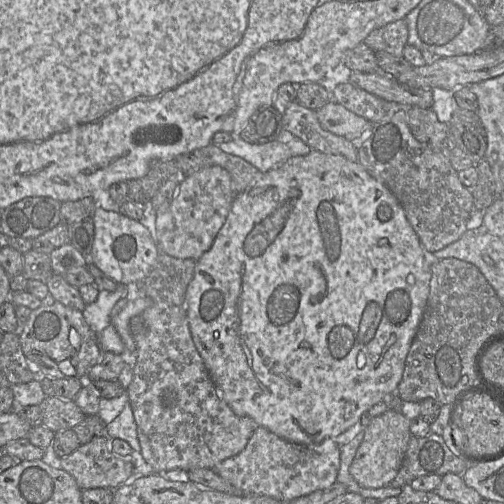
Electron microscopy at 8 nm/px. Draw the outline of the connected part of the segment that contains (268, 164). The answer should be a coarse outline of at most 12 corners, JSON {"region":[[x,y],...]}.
{"region":[[240,136],[217,146],[262,173],[312,150],[296,136],[251,144]]}

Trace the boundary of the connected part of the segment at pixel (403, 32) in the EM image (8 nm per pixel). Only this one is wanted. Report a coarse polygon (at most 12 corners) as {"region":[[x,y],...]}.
{"region":[[405,19],[370,32],[364,42],[374,52],[403,56]]}

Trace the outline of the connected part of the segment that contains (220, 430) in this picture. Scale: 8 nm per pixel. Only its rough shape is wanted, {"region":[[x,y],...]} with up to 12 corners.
{"region":[[185,306],[111,318],[156,473],[216,469],[258,427],[220,397]]}

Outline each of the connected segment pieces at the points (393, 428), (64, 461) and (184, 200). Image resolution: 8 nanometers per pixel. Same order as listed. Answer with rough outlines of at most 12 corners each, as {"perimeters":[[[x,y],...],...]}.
{"perimeters":[[[372,418],[350,466],[364,488],[388,486],[400,470],[410,419]],[[104,435],[61,458],[81,490],[116,489],[135,477]],[[220,166],[182,177],[156,210],[159,253],[197,261],[234,199]]]}

